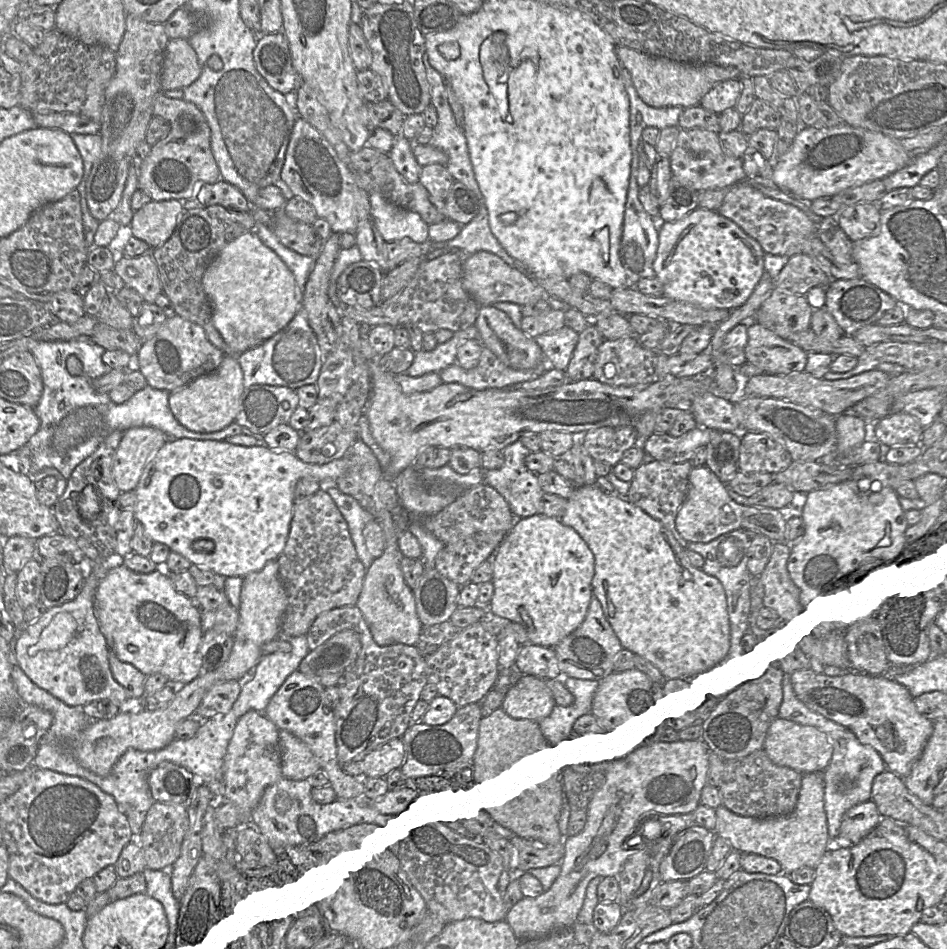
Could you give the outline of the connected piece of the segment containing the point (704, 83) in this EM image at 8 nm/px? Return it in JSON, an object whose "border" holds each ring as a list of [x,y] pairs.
{"border":[[[617,46],[616,54],[623,69],[627,69],[631,74],[638,95],[646,104],[655,108],[677,106],[685,109],[697,106],[703,96],[718,83],[741,77],[739,70],[734,67],[682,63],[654,57],[624,46]]]}

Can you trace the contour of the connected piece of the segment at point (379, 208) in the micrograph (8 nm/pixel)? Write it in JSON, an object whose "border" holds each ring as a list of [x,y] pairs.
{"border":[[[375,192],[369,193],[369,201],[375,225],[384,241],[408,237],[423,245],[429,242],[429,225],[418,213],[401,208]]]}

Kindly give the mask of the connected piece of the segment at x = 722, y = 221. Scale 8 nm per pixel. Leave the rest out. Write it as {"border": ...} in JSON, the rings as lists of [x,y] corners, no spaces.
{"border":[[[698,207],[680,220],[659,222],[658,248],[653,269],[655,277],[663,286],[663,296],[703,309],[733,310],[749,299],[765,273],[764,256],[765,252],[759,242],[732,220],[717,212]]]}

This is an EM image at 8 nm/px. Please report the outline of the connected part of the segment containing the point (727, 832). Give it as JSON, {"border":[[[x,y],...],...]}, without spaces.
{"border":[[[821,772],[803,774],[795,809],[788,815],[764,818],[741,816],[723,804],[715,811],[716,835],[727,840],[734,850],[777,860],[784,874],[802,867],[815,868],[830,844],[824,808],[824,780]]]}

